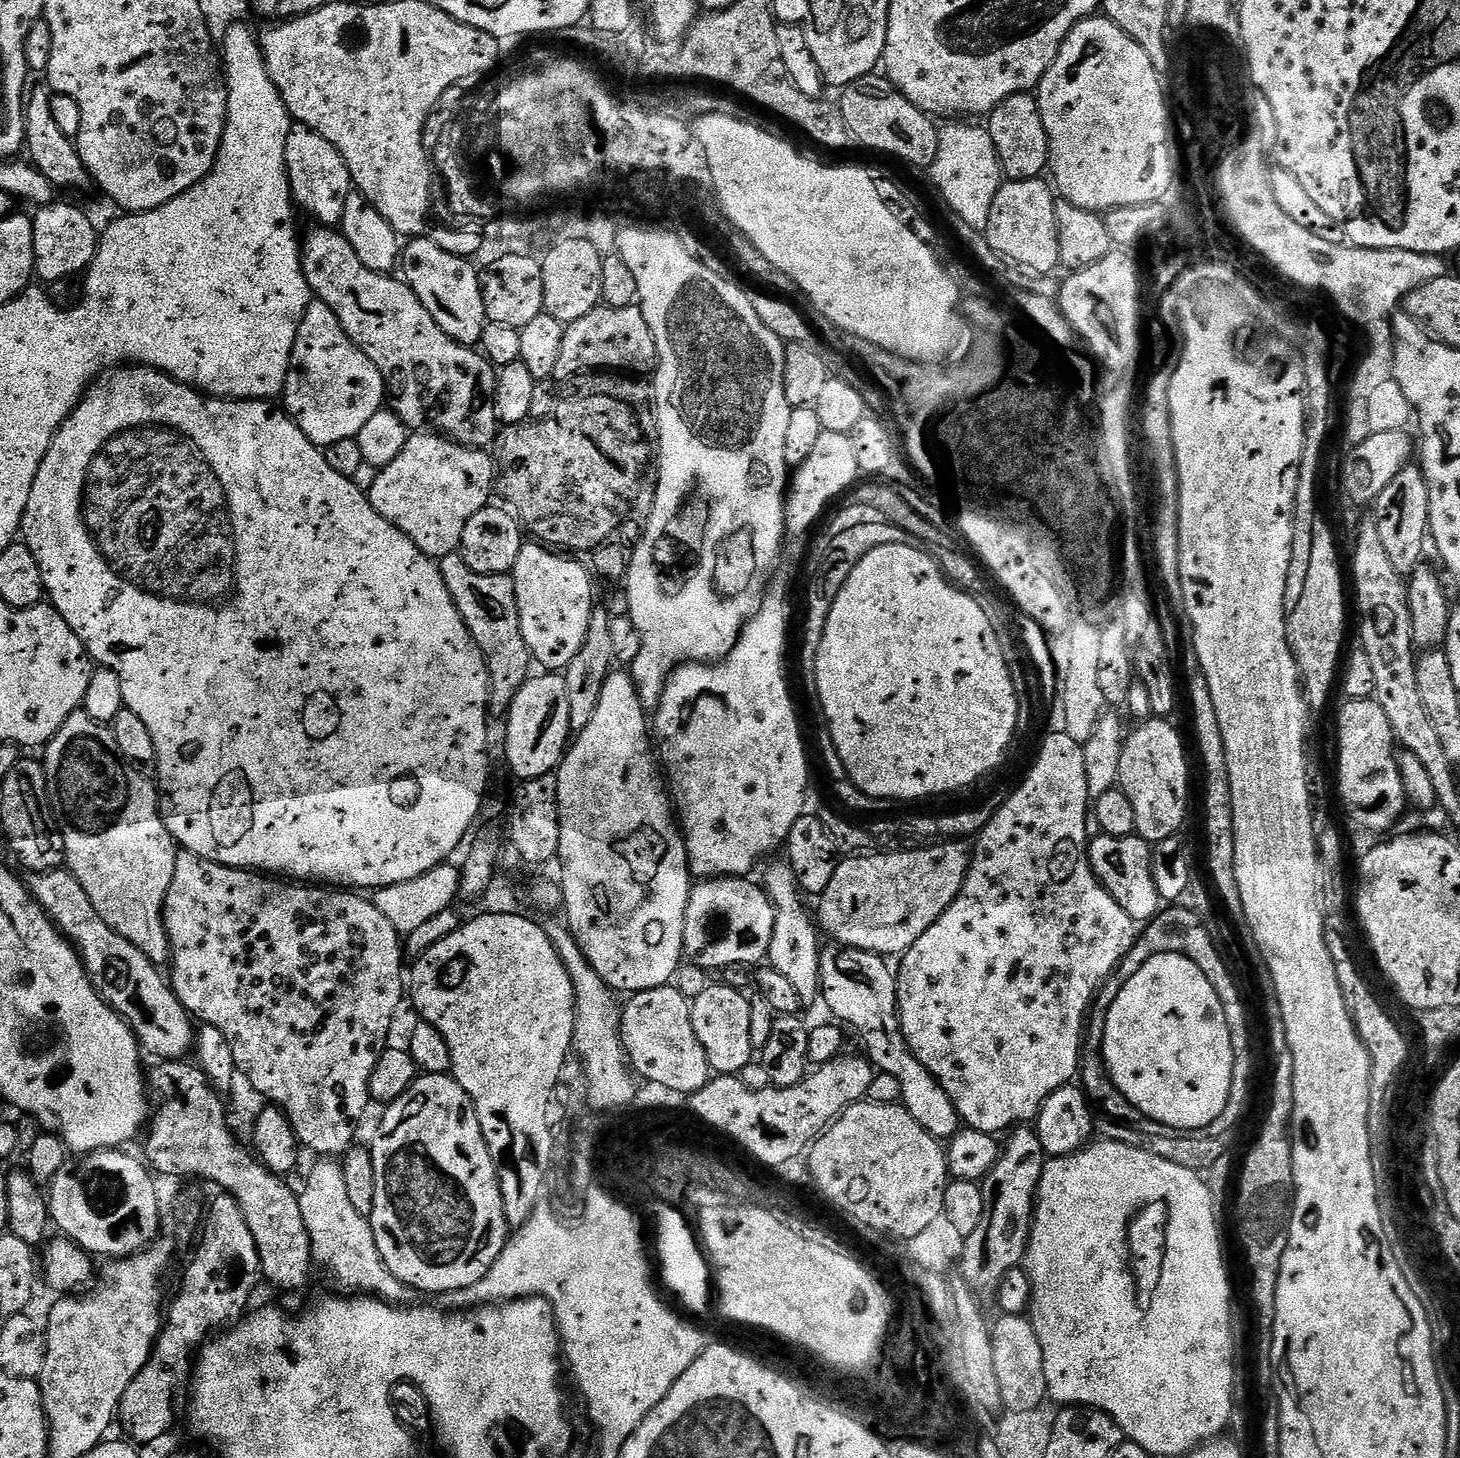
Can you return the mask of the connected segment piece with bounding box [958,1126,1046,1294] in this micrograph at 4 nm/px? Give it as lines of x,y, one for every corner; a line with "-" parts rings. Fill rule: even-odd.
1017,1126
1011,1129
1008,1138
1008,1144
1006,1140
999,1160
988,1171
988,1175
982,1181
984,1189
984,1217
978,1226
978,1230
974,1230
974,1234
966,1237
965,1248
962,1250
961,1258
958,1261
958,1267
960,1267
961,1274
964,1275
965,1282
970,1287
977,1288
977,1290
972,1289
977,1293
995,1293
999,1289
1007,1271
1011,1268
1021,1267
1024,1253
1028,1250
1028,1239
1032,1237
1032,1222
1037,1202
1036,1192
1040,1188
1042,1170
1046,1163
1044,1147
1042,1142
1036,1137
1035,1127
1032,1126

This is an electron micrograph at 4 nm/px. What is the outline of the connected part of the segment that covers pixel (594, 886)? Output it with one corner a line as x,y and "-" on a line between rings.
613,670
608,673
606,682
602,686
602,698
598,700
598,710
594,710
594,718
590,718
588,725
579,729
578,735
571,741
568,751
564,754
564,759
560,762
558,779
561,820
561,844
558,856
560,860
564,859
563,907
568,908
569,921
567,920
567,923
570,925
572,935
575,936
586,959
591,962
593,970
606,981
609,988
617,993
635,994
671,985
673,983
672,975
680,968
680,959
683,961
686,956
684,927
686,926
686,910
692,897
694,877
688,862
688,843
684,840
684,833
678,823
670,792
666,787
666,780
662,775
657,753
654,751
654,740
650,735
650,716
643,702
640,701
636,684
627,671

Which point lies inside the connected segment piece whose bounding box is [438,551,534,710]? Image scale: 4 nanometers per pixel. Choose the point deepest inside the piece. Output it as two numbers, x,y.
488,605

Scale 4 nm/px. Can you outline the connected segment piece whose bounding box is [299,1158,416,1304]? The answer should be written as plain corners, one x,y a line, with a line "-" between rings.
320,1158
315,1161
312,1173
299,1193
302,1214
312,1238
312,1254
320,1265
328,1264
337,1282
350,1294
370,1295
385,1303
410,1304
416,1298
415,1289
401,1282
387,1266
379,1250
372,1220
359,1212
350,1202
346,1188
346,1174
335,1159

